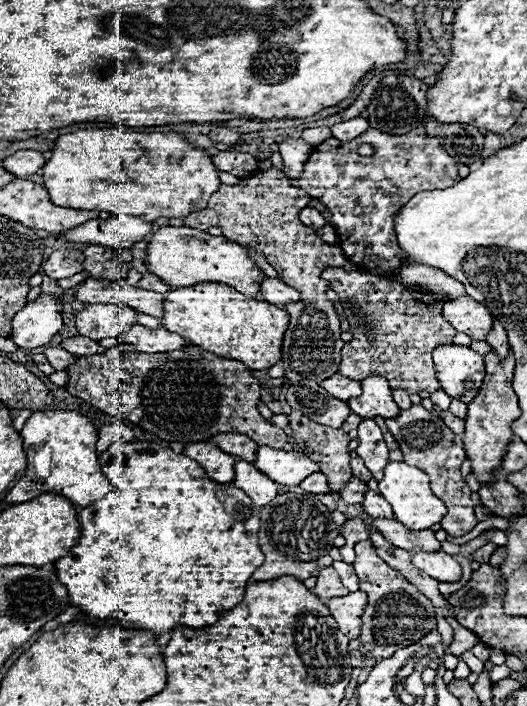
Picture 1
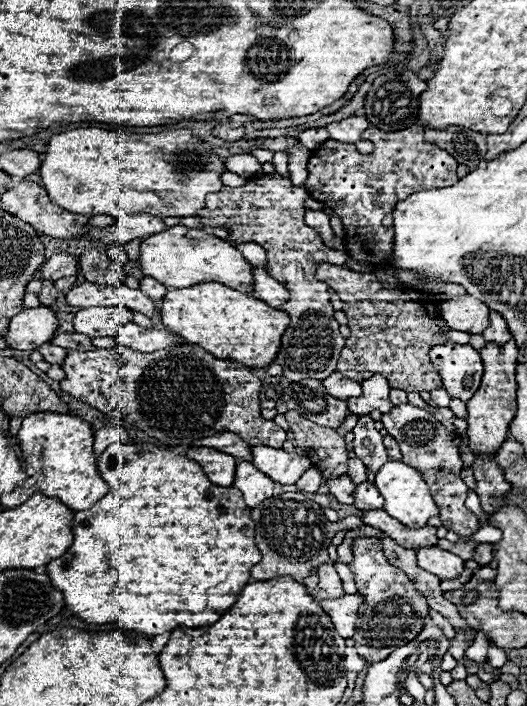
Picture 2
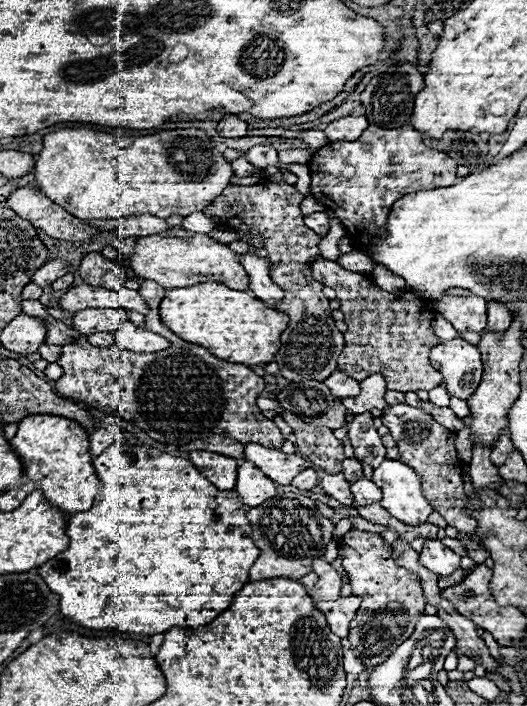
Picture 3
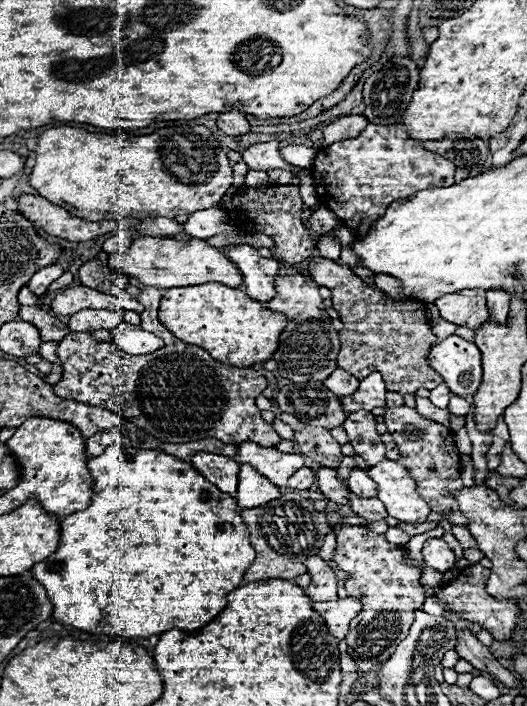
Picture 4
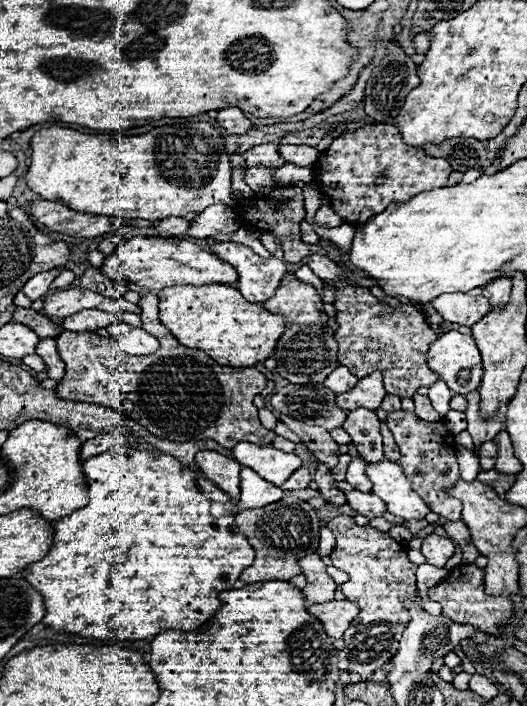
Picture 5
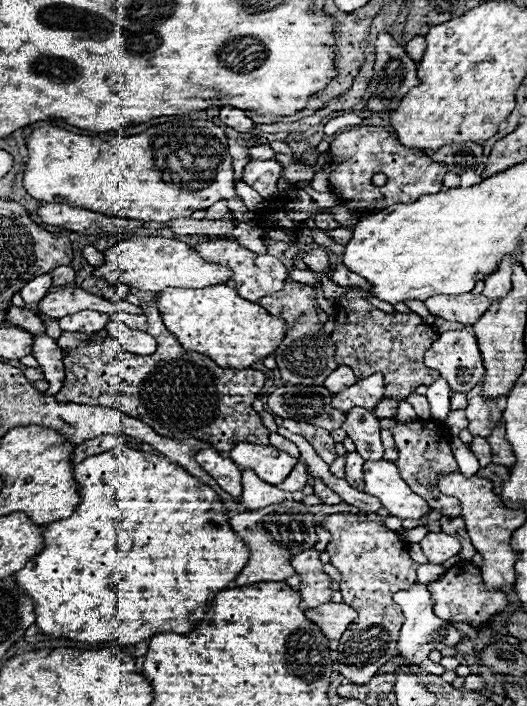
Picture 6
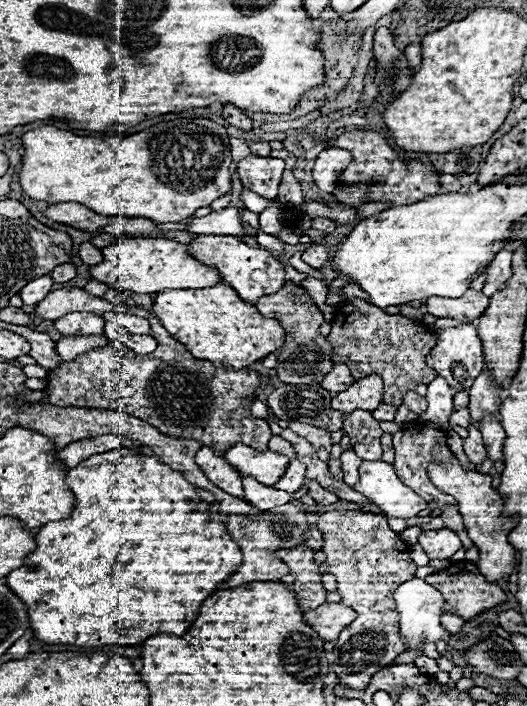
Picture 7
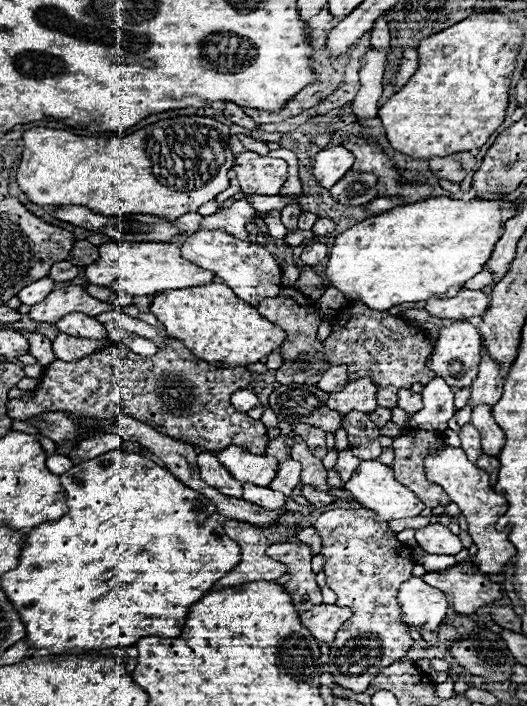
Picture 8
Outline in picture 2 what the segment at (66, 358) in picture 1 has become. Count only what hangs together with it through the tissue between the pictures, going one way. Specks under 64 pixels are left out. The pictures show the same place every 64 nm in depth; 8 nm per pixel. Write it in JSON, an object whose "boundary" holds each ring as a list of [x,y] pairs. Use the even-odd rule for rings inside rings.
{"boundary":[[[44,344],[38,348],[38,352],[44,356],[46,362],[50,364],[64,364],[64,358],[66,358],[66,350],[60,348],[60,346],[54,346],[54,344]]]}

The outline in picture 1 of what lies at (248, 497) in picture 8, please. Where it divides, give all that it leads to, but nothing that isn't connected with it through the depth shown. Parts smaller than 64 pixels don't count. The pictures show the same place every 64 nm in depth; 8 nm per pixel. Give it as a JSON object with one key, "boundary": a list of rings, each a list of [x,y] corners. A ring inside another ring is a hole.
{"boundary":[[[246,460],[236,462],[234,484],[242,488],[258,506],[266,506],[278,496],[278,484],[274,484],[268,476],[262,476],[262,472]]]}

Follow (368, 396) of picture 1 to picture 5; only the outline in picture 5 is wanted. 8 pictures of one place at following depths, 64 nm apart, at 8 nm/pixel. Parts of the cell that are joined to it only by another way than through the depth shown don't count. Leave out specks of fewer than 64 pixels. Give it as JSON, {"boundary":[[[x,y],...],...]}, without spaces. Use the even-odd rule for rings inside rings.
{"boundary":[[[372,372],[370,376],[358,380],[356,388],[352,388],[350,392],[338,394],[336,396],[336,404],[342,410],[348,410],[348,412],[350,412],[350,408],[376,410],[376,408],[380,408],[384,396],[386,396],[386,390],[382,386],[382,374],[380,372]]]}

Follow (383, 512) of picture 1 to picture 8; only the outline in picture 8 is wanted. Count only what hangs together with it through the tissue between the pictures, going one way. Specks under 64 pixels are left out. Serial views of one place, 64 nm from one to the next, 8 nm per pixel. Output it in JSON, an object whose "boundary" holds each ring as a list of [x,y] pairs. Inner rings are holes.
{"boundary":[[[348,448],[346,450],[340,450],[338,452],[338,460],[336,460],[336,470],[338,470],[338,474],[340,474],[340,478],[342,478],[342,482],[348,482],[350,478],[352,478],[352,474],[354,474],[354,470],[358,468],[358,464],[360,464],[360,458],[356,458]]]}

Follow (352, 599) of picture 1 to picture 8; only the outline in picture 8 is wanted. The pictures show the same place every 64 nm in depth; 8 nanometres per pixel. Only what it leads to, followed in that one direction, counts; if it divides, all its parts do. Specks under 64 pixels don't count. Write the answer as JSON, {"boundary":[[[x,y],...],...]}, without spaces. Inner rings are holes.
{"boundary":[[[318,604],[312,610],[304,612],[300,620],[306,628],[310,628],[314,638],[318,638],[320,642],[332,644],[336,638],[336,632],[342,628],[346,620],[350,620],[350,616],[352,616],[350,608],[342,608],[336,604]]]}

